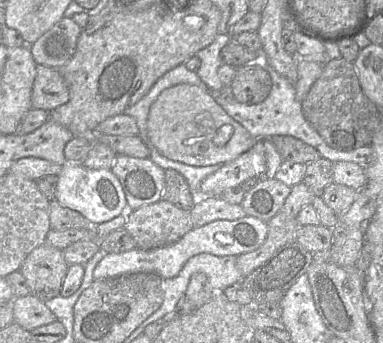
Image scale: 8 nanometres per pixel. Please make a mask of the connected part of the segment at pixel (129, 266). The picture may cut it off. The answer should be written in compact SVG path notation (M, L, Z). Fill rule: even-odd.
M246 215L236 220L216 220L202 227L192 228L178 241L155 249L135 247L122 253L108 253L95 267L94 280L111 278L128 272L150 272L162 278L176 277L186 262L195 255L209 253L216 256L239 256L259 248L268 235L268 223Z

